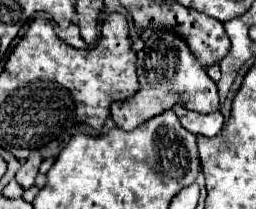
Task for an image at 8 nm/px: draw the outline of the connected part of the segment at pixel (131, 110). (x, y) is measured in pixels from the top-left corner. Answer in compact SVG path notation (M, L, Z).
M172 31L152 33L152 37L146 41L146 47L138 53L136 73L138 73L138 81L140 81L138 93L126 101L112 103L112 107L110 107L114 125L124 131L136 129L138 125L146 123L150 117L156 117L156 115L172 109L174 105L182 105L182 107L202 113L202 115L214 113L220 109L216 83L206 75L204 67L198 65L196 57L190 53L188 45Z

